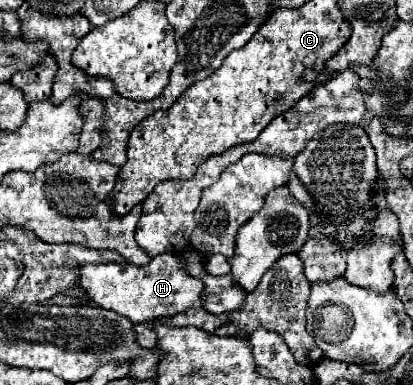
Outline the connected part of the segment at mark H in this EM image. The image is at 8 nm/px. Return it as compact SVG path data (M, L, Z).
M175 254L155 256L147 266L135 268L131 264L85 264L79 268L77 286L99 306L105 310L113 310L119 316L129 318L133 324L151 322L153 318L167 318L187 308L203 306L203 282L189 276L185 272L183 258Z

